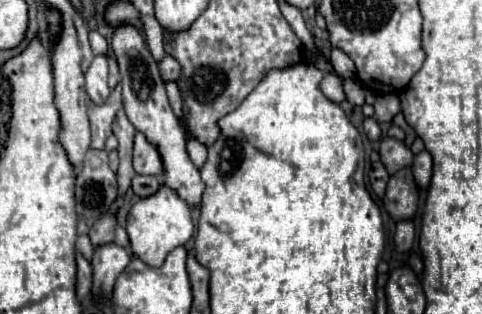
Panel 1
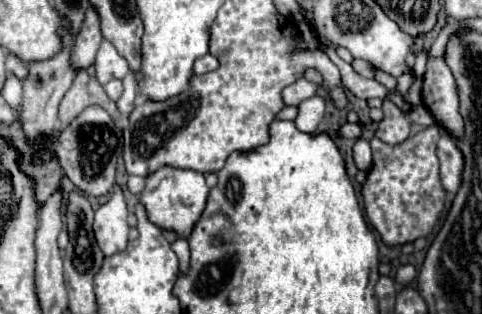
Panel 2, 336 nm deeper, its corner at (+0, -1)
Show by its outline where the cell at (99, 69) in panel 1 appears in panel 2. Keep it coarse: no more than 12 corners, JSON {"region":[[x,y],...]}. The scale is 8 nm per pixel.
{"region":[[103,40],[95,58],[97,80],[125,78],[127,60]]}

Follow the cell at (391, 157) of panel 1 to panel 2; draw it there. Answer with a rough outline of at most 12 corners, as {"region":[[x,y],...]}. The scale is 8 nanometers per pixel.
{"region":[[383,100],[377,138],[391,146],[407,140],[411,118]]}

